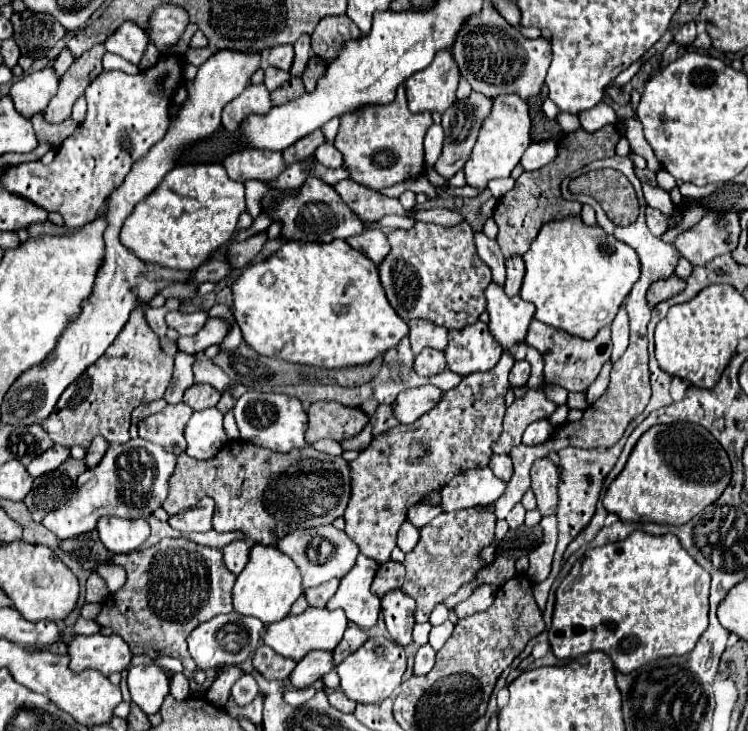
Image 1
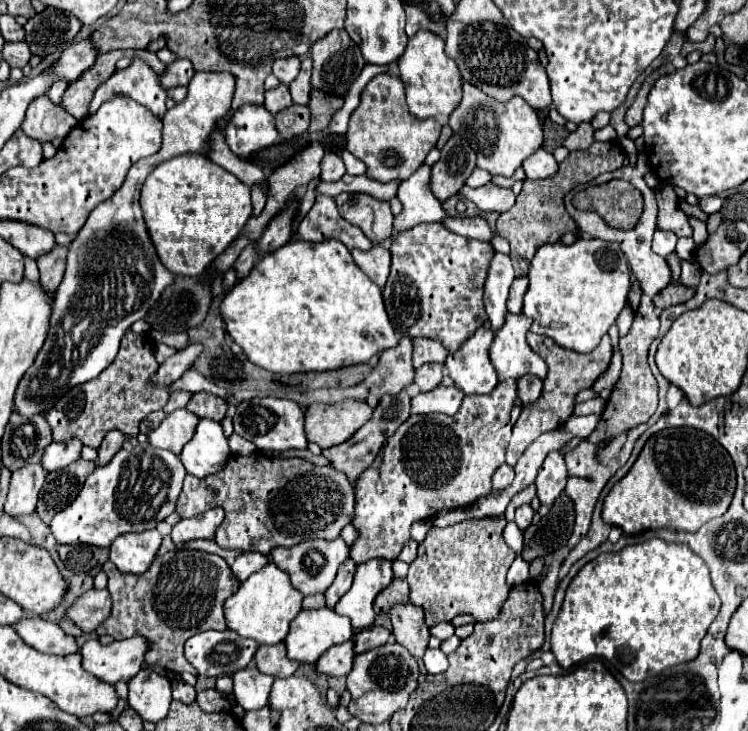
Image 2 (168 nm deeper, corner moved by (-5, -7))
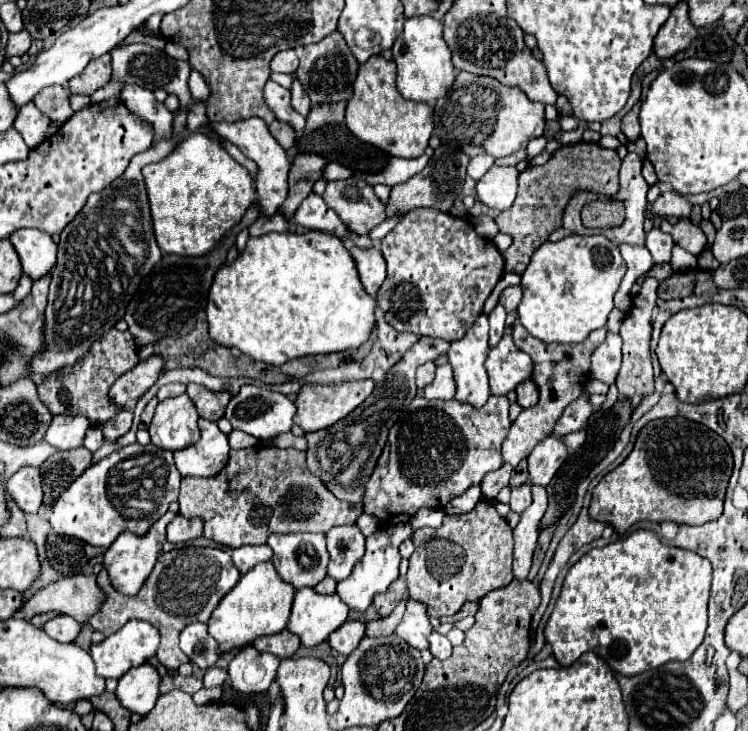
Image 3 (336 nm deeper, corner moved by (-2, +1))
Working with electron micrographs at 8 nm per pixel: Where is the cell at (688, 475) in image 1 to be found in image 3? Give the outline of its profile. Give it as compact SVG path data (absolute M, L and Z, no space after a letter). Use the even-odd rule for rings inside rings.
M684 417L656 419L640 429L632 453L614 471L606 473L594 487L588 513L594 521L614 527L620 535L638 521L674 521L678 525L704 525L722 515L722 503L730 475L732 453L718 433Z

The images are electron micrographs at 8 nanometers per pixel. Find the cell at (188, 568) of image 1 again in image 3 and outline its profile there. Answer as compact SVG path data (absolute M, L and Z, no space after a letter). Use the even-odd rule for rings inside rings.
M182 547L162 553L158 557L154 573L146 581L142 591L134 597L122 597L120 593L114 593L104 569L98 573L96 581L104 593L104 601L100 609L88 619L88 623L106 637L116 633L130 619L142 619L152 623L162 635L156 657L168 671L176 671L182 663L190 661L186 655L182 655L178 647L180 631L194 621L206 623L220 599L240 581L240 571L236 569L226 551L212 547Z

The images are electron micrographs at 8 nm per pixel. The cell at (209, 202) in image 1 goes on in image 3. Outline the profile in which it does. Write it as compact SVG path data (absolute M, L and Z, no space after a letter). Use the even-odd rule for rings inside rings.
M204 133L184 137L176 149L158 163L142 169L152 209L154 233L164 253L200 257L208 253L256 201L254 179L224 147Z

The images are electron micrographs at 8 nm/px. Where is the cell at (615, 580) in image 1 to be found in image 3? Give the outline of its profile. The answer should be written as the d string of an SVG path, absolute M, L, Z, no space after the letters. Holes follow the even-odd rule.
M636 529L624 539L618 539L602 549L588 551L576 565L570 567L560 599L556 601L544 627L546 643L552 647L560 667L568 667L582 653L594 651L614 673L620 675L638 675L668 661L686 661L698 649L706 633L710 577L710 561L698 553L664 545L650 529Z

